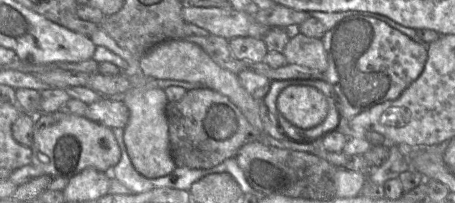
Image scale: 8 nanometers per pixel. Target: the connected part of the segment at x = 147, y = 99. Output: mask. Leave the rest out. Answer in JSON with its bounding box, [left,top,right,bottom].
[90,27,177,178]

